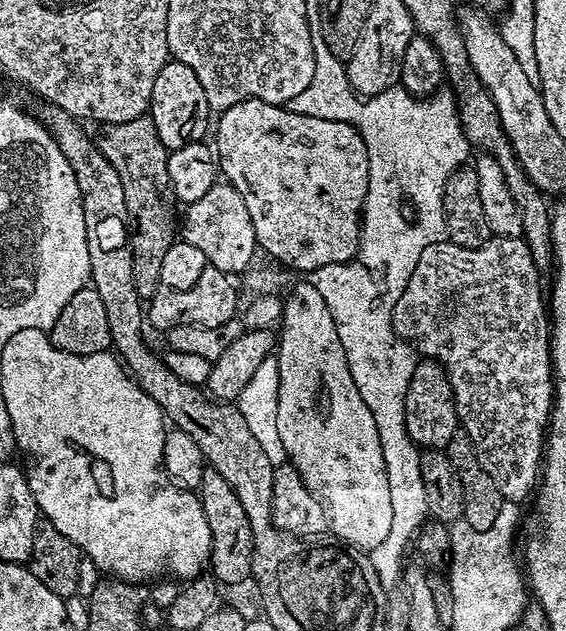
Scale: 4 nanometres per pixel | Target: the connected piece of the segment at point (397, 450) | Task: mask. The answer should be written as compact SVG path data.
M324 39L312 41L312 47L315 46L318 52L314 54L316 71L312 75L312 83L308 83L308 87L304 87L304 91L300 91L300 95L288 103L288 108L300 115L325 116L355 126L366 144L370 164L370 186L362 210L362 235L358 239L357 258L344 265L325 265L313 270L312 284L316 291L320 291L320 295L324 295L328 311L332 311L332 323L336 323L336 335L340 335L340 347L344 347L348 371L352 371L352 383L356 383L360 399L368 403L368 411L372 411L372 419L376 419L376 431L380 431L380 451L384 451L384 471L388 475L388 492L392 494L392 527L384 535L384 543L373 546L369 555L382 588L392 591L400 583L398 556L402 553L402 545L408 544L410 540L413 542L423 528L422 513L424 517L426 499L424 475L420 475L422 453L406 430L408 383L412 383L419 358L413 344L407 343L394 332L394 308L400 295L404 295L404 287L408 287L408 279L412 279L412 271L416 271L420 263L420 255L446 237L446 216L442 210L444 187L451 175L471 160L472 146L462 129L453 92L435 91L418 96L410 94L401 84L396 84L374 97L363 99L347 83L345 64L338 61L332 51L328 51Z

